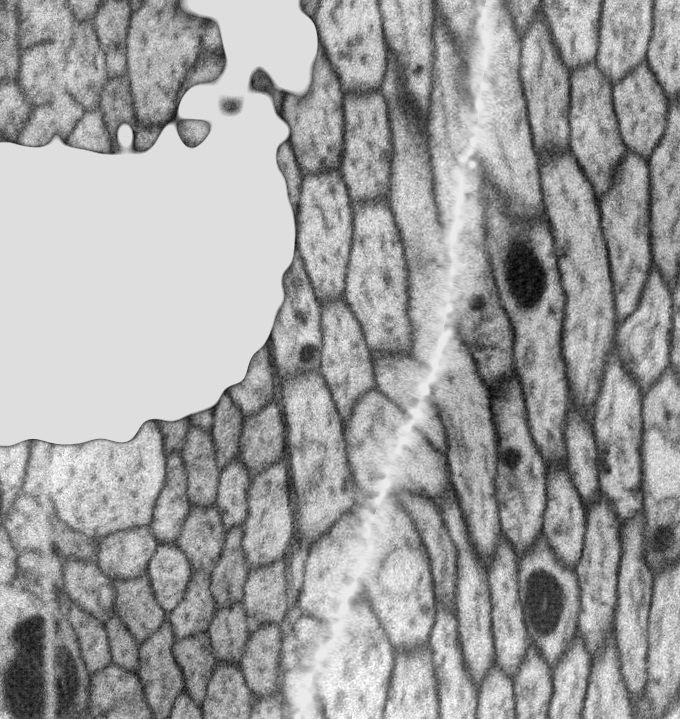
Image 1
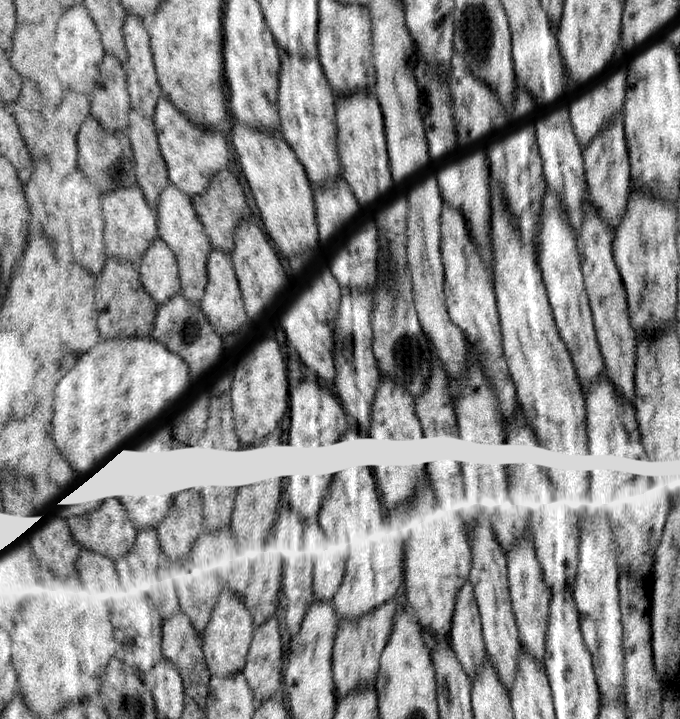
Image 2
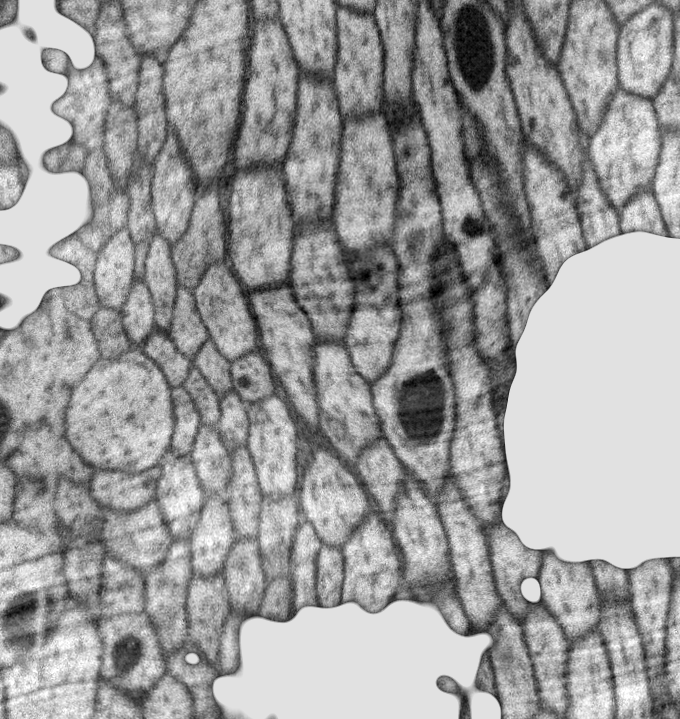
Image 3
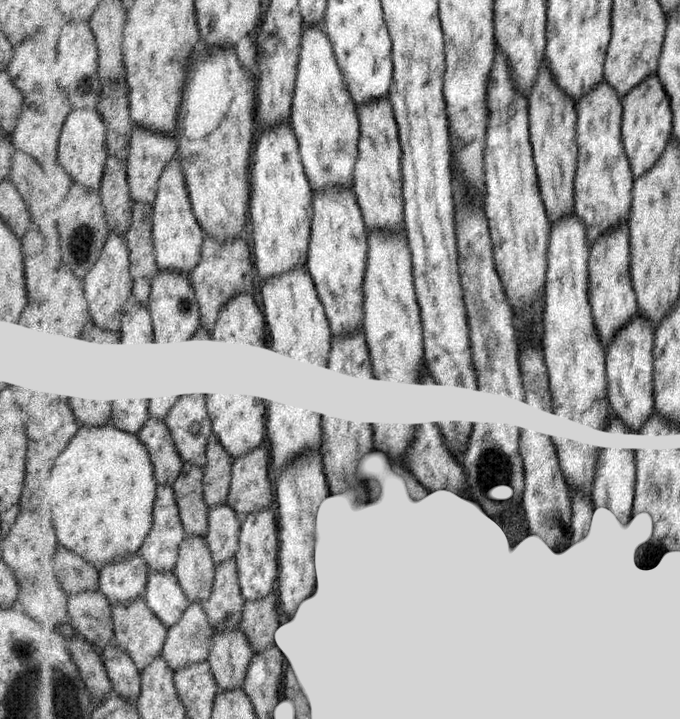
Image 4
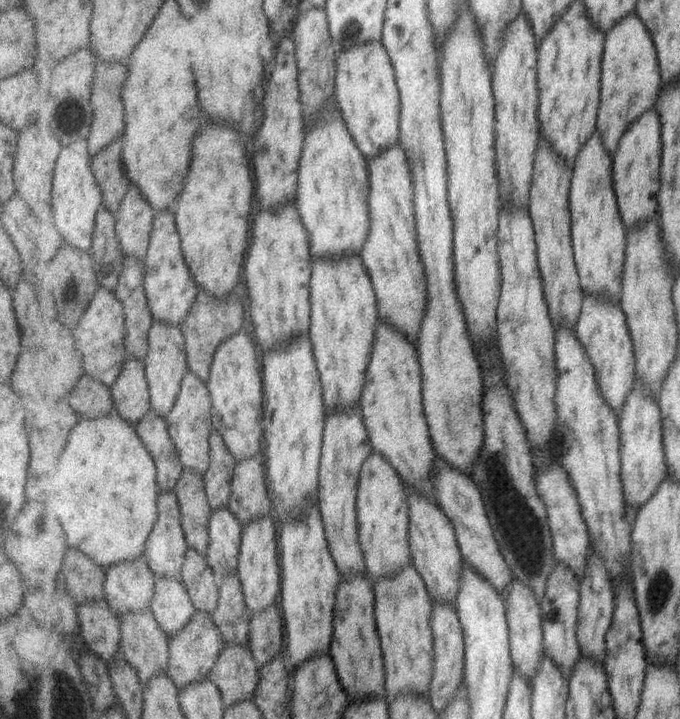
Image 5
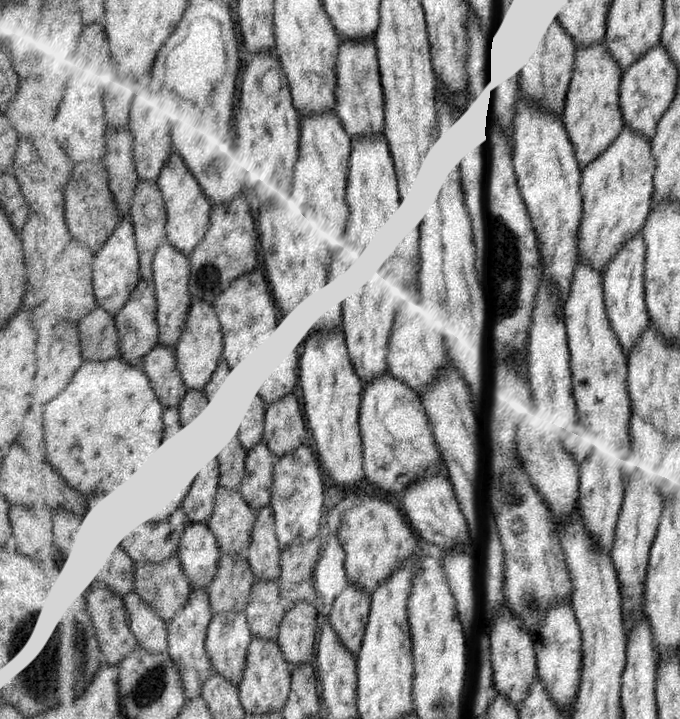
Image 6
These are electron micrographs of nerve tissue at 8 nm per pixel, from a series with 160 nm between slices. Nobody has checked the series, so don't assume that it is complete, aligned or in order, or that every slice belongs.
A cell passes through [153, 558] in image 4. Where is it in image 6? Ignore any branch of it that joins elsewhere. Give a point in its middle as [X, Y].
[200, 505]

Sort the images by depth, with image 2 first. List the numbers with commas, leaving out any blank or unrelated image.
2, 3, 6, 1, 4, 5

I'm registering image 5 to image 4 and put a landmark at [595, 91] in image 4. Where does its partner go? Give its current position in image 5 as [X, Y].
[591, 107]

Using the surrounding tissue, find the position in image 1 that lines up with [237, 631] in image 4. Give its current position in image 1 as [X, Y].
[236, 628]

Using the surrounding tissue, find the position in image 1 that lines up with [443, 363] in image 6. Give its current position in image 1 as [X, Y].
[412, 363]

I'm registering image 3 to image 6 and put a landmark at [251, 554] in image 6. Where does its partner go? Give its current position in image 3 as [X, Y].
[231, 526]

